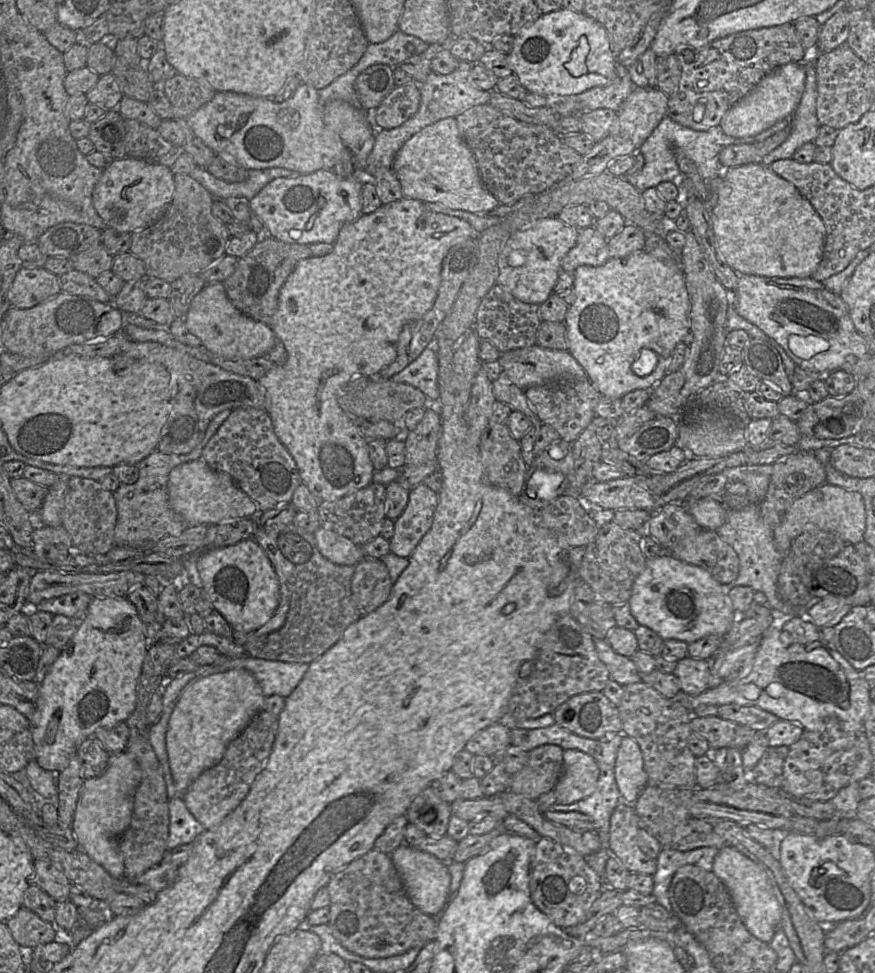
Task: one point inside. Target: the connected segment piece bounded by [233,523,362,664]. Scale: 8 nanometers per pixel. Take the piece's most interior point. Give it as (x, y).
(316, 606)

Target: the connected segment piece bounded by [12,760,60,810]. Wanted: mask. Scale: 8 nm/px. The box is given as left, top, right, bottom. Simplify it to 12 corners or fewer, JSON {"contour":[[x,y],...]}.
{"contour":[[35,760],[12,774],[40,808],[58,805],[58,771]]}

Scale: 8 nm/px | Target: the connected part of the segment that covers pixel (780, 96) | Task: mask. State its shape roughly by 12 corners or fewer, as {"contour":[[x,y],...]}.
{"contour":[[803,62],[764,76],[725,113],[731,137],[791,119],[801,101]]}

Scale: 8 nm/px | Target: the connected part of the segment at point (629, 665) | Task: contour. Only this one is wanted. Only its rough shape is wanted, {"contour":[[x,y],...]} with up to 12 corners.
{"contour":[[593,638],[598,657],[621,686],[642,681],[630,658]]}

